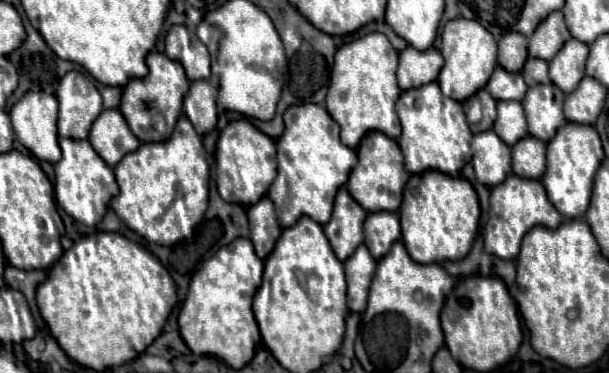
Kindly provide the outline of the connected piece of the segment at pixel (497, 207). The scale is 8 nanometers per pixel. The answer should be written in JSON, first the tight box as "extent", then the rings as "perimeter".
{"extent":[484,173,562,259],"perimeter":[[[514,173],[502,181],[502,185],[496,185],[490,195],[490,219],[484,233],[484,249],[490,255],[496,255],[500,259],[516,259],[518,257],[518,245],[528,229],[534,225],[546,225],[550,229],[556,229],[562,223],[562,215],[550,205],[546,197],[546,189],[540,181],[534,179],[522,179]]]}

